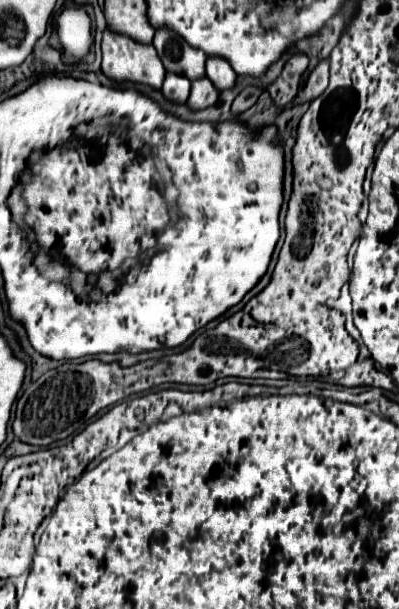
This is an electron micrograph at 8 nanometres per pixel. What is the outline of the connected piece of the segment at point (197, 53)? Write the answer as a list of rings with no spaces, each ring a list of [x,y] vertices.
[[[158,28],[152,44],[156,46],[166,70],[184,74],[190,80],[202,78],[206,74],[206,54],[200,48],[190,48],[190,44],[186,44],[186,40],[182,40],[182,36],[178,36],[176,32],[170,32],[168,28]]]

